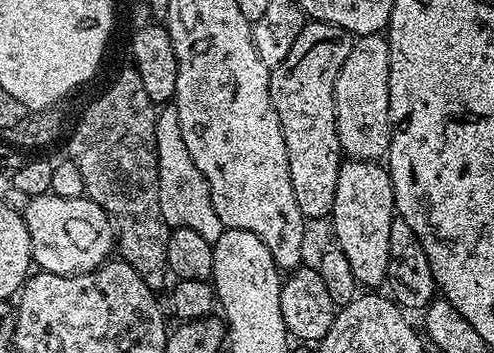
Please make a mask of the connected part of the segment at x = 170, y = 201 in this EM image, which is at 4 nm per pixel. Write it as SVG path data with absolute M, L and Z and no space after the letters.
M166 106L157 113L154 133L158 151L160 214L164 214L164 222L169 224L171 229L196 230L196 234L201 234L206 240L221 241L224 229L216 214L216 206L212 206L212 194L208 182L204 174L200 174L196 162L192 162L192 154L188 154L188 146L184 146L184 134L180 134L177 108Z

